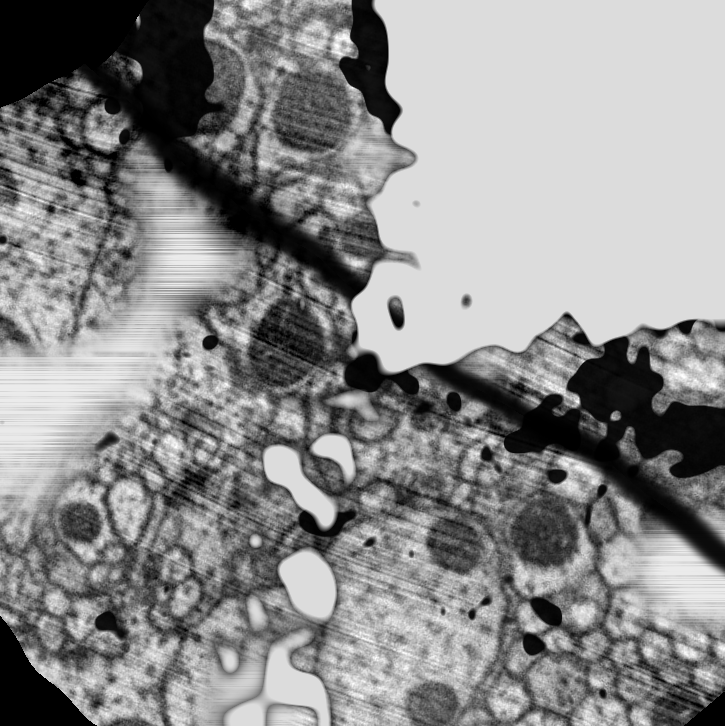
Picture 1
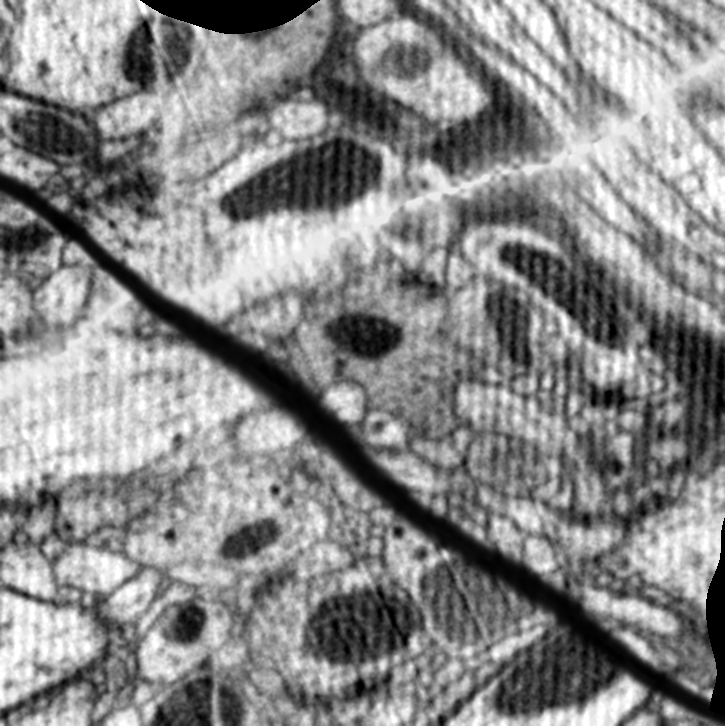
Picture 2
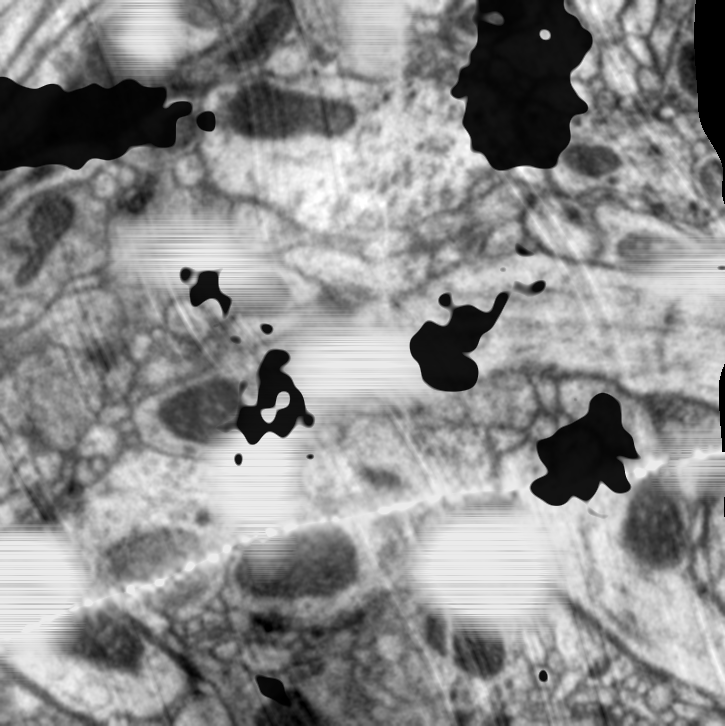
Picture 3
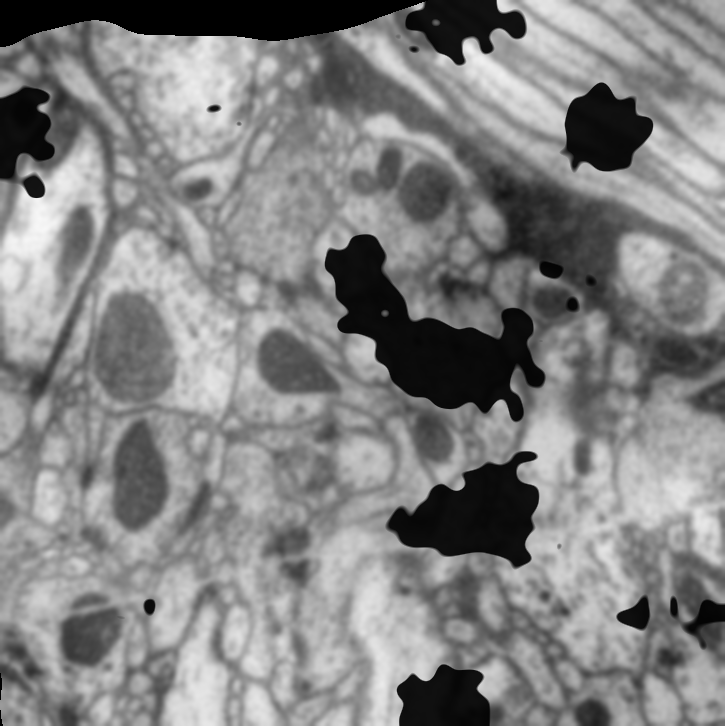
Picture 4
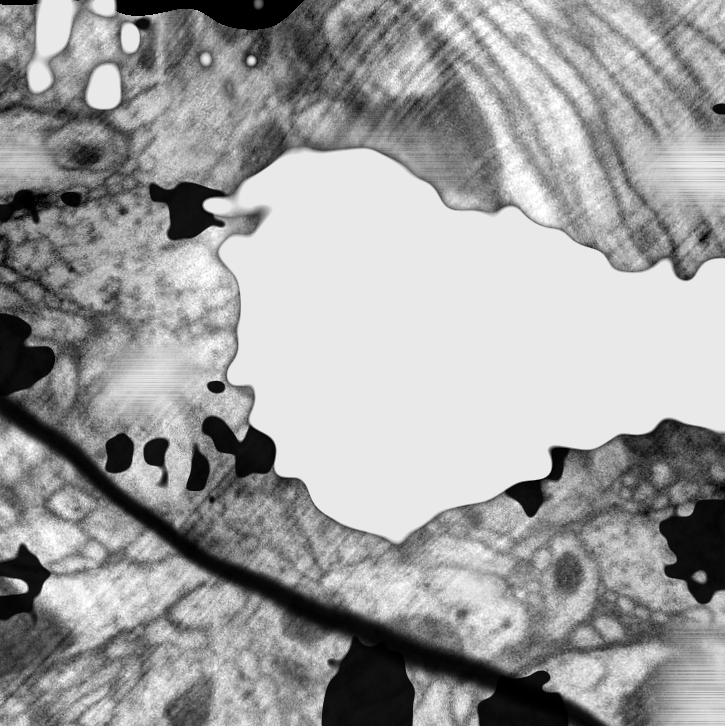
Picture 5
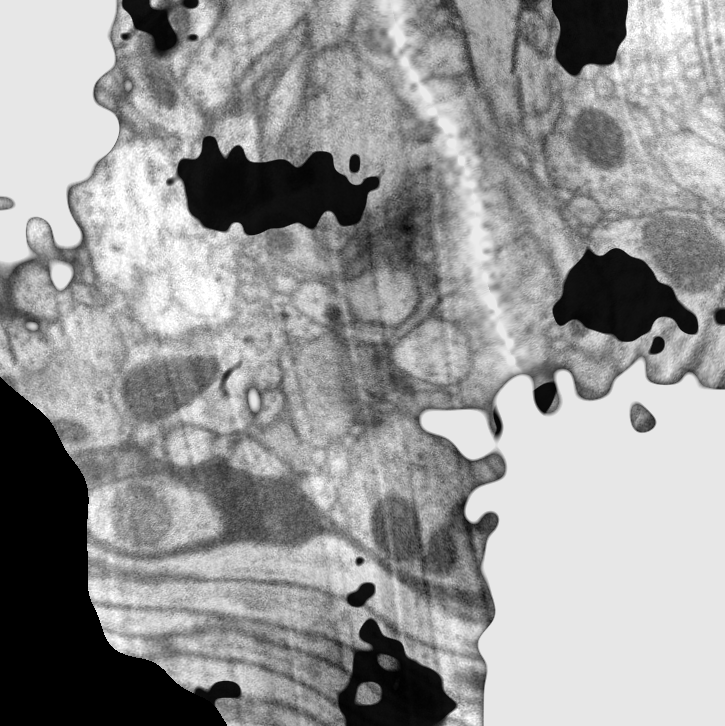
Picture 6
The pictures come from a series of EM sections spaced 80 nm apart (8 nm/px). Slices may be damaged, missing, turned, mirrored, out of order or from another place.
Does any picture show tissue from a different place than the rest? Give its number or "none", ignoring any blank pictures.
1

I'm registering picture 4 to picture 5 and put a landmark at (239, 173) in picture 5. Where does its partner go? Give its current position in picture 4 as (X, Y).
(602, 439)

